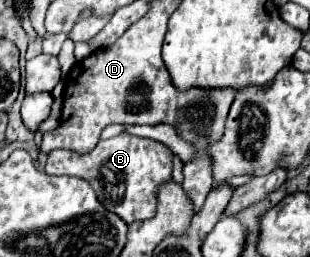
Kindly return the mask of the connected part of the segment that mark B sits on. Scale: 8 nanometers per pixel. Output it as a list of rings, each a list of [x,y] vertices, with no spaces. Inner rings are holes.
[[[121,134],[109,140],[101,140],[91,152],[83,156],[71,156],[67,150],[53,150],[47,158],[45,172],[51,176],[77,176],[93,184],[101,204],[115,212],[127,224],[137,220],[149,220],[155,216],[159,186],[171,180],[173,152],[163,144],[139,138],[131,134]]]

